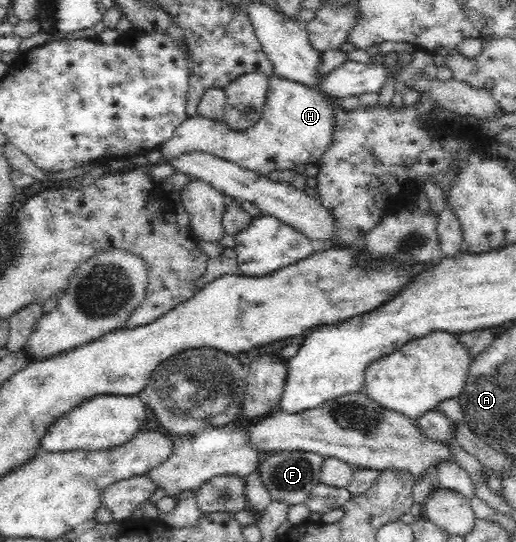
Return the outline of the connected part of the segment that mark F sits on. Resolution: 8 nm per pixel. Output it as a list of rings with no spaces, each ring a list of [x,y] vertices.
[[[284,451],[263,455],[254,474],[258,475],[260,485],[270,493],[273,501],[280,500],[282,503],[292,506],[302,504],[308,498],[310,491],[321,483],[320,475],[323,457],[313,452]]]

